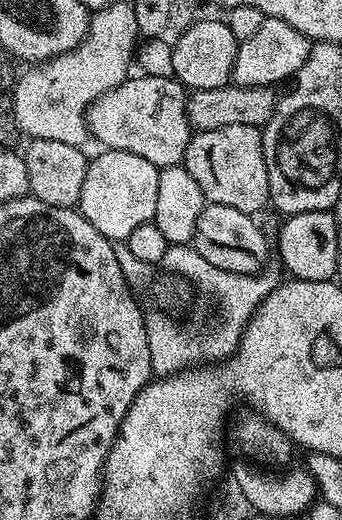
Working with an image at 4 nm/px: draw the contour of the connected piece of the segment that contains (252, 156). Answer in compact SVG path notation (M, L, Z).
M219 126L219 130L207 130L190 135L183 167L187 170L187 174L191 174L191 178L195 178L195 182L199 182L199 190L203 190L205 199L210 204L235 206L235 210L257 214L264 204L270 203L267 162L263 158L261 129L255 126Z

